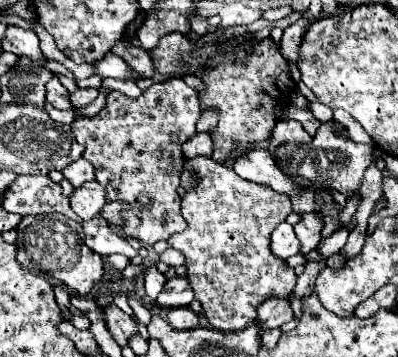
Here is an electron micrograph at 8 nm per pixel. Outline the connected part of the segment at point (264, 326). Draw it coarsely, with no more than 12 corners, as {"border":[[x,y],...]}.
{"border":[[266,300],[256,324],[264,330],[280,328],[294,312],[286,300]]}

